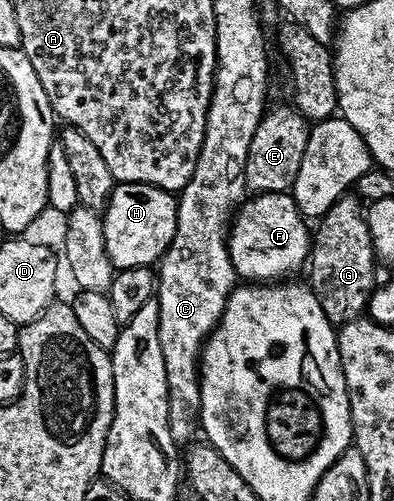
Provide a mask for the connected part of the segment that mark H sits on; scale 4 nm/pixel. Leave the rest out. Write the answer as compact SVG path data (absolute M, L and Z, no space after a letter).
M114 183L113 193L101 216L103 242L114 269L156 265L171 246L177 221L177 196L150 184Z

